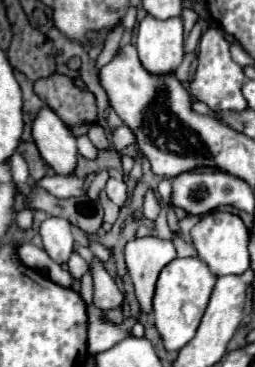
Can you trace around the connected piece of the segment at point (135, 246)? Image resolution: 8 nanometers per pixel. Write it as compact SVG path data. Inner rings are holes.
M155 235L135 239L125 247L125 259L129 267L129 277L135 287L135 295L143 311L151 309L151 299L155 293L155 283L159 271L177 257L175 245L169 239L159 239Z

